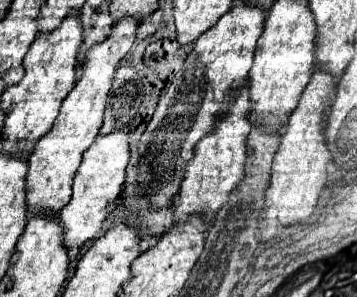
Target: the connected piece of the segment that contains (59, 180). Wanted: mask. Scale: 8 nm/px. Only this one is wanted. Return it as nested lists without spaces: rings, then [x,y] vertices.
[[[122,18],[122,22],[114,22],[106,40],[90,46],[84,62],[78,66],[80,80],[76,80],[72,92],[64,98],[60,106],[60,114],[54,120],[54,126],[36,142],[32,154],[28,156],[28,174],[26,174],[26,202],[30,212],[48,210],[52,214],[60,212],[62,206],[70,202],[72,196],[72,180],[82,162],[82,152],[94,142],[96,134],[102,126],[102,114],[108,98],[108,90],[112,86],[112,76],[128,54],[136,40],[138,22],[134,18]]]

